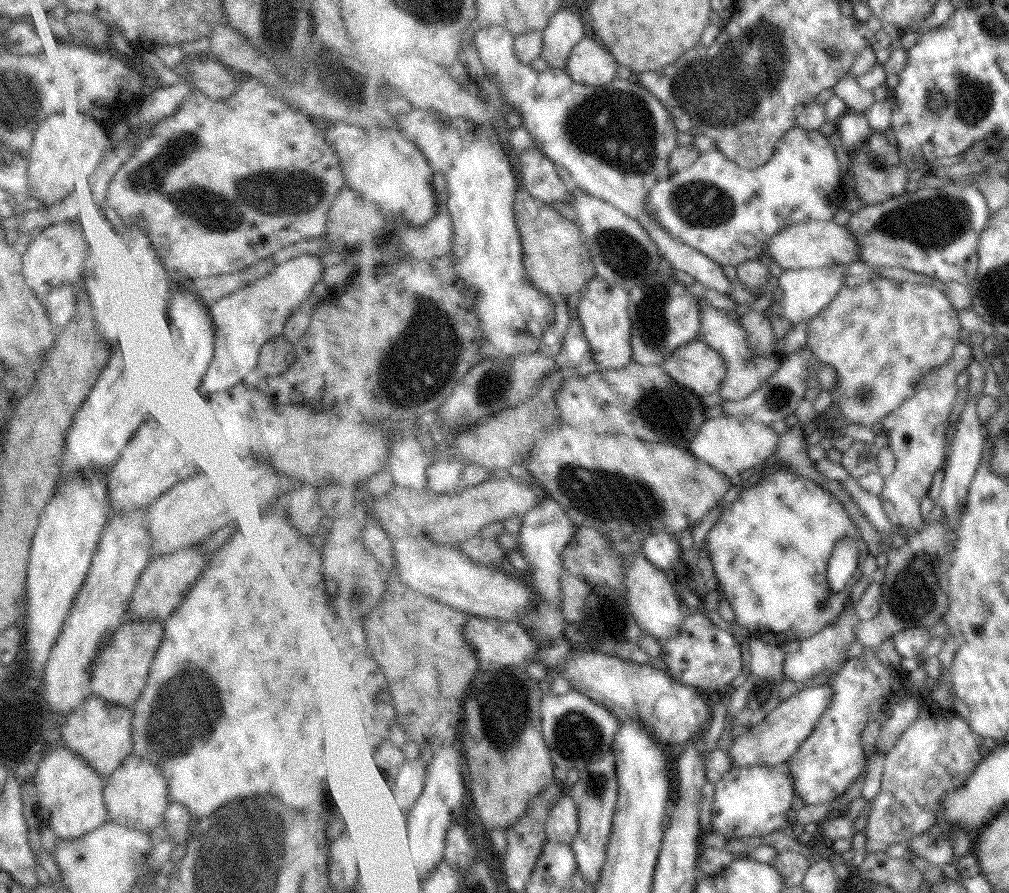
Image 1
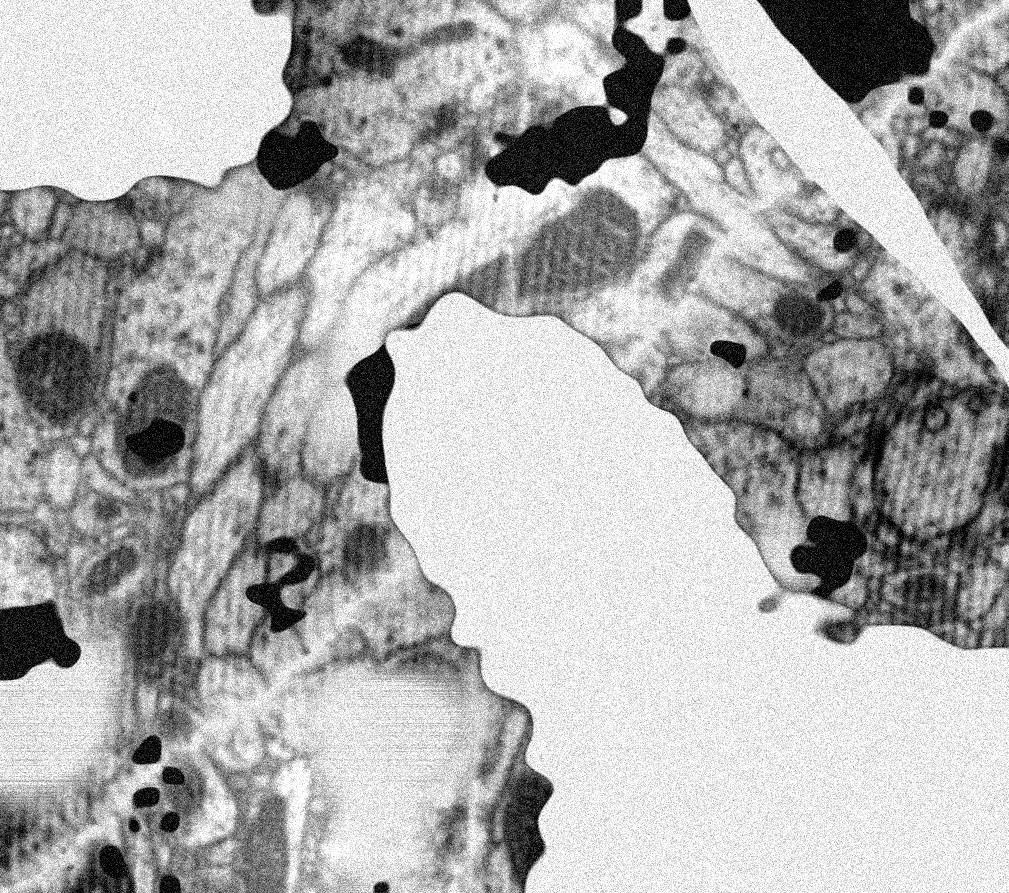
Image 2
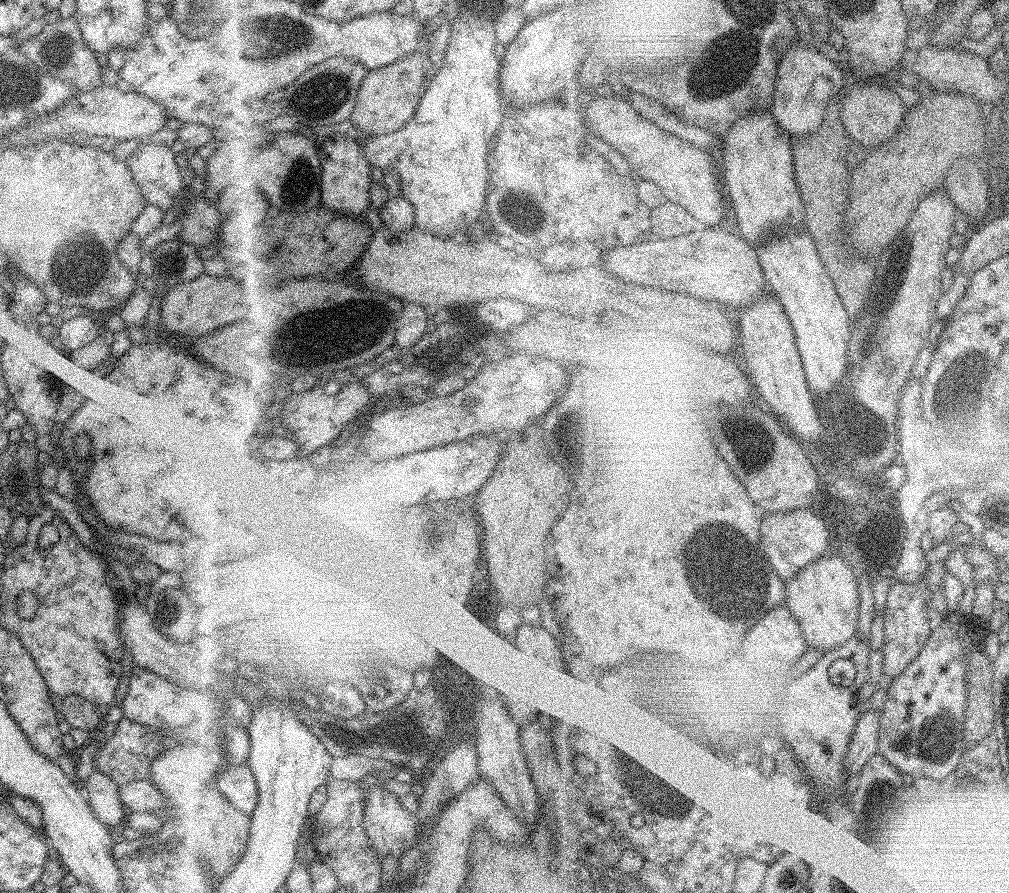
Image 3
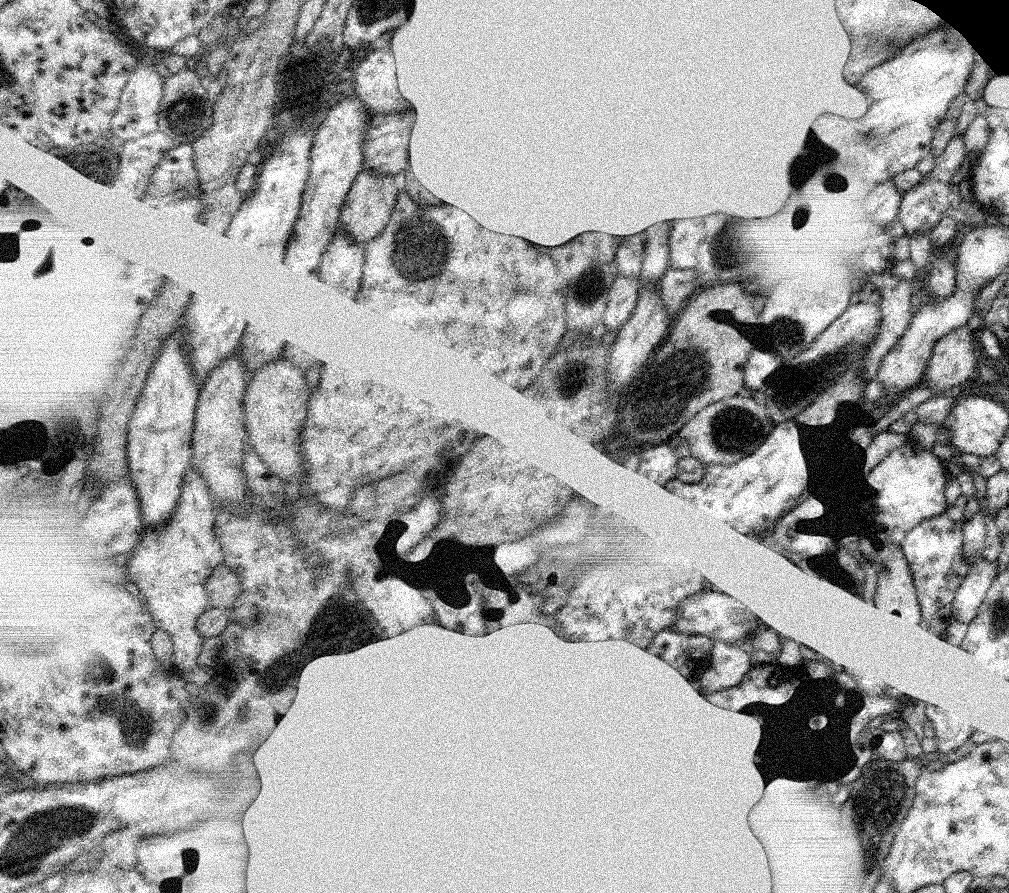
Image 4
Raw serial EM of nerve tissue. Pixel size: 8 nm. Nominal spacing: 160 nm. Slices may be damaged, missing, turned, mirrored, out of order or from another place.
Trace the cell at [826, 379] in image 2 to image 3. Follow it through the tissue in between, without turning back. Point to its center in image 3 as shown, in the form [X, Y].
[198, 307]

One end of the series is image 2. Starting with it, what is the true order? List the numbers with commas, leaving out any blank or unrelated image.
2, 4, 1, 3

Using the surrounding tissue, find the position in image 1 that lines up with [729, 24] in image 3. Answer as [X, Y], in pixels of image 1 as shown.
[196, 170]

